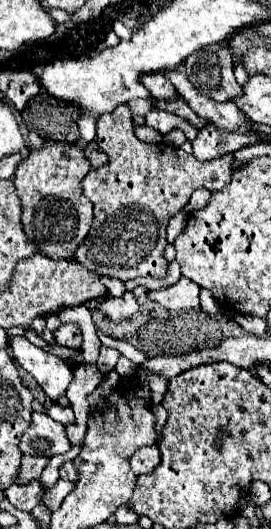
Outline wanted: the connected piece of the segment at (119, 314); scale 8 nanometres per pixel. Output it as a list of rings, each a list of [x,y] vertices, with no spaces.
[[[126,291],[126,295],[122,295],[120,299],[114,299],[114,297],[106,299],[100,309],[108,315],[110,321],[120,321],[120,319],[132,317],[138,311],[138,301],[130,291]]]

